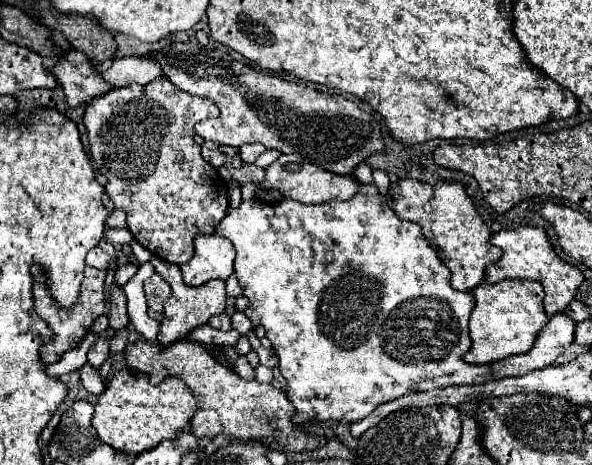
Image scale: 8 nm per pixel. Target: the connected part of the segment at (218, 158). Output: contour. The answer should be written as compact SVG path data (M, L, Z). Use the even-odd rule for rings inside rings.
M203 149L203 159L205 159L211 167L219 169L219 167L223 167L223 163L225 163L227 157L225 157L219 149Z

